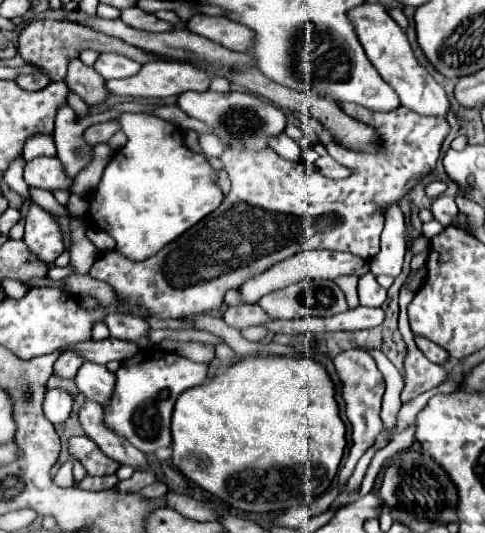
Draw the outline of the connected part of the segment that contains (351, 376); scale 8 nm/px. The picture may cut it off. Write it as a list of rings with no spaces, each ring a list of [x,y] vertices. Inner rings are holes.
[[[363,349],[341,351],[339,355],[335,355],[333,363],[335,363],[337,375],[343,383],[343,399],[347,403],[347,417],[349,417],[351,427],[353,427],[353,435],[351,435],[353,445],[349,449],[349,457],[347,457],[343,469],[339,471],[339,483],[343,487],[345,481],[351,477],[359,457],[375,443],[375,437],[383,429],[383,421],[379,417],[379,411],[381,411],[381,399],[383,399],[383,393],[385,393],[385,381],[383,381],[383,375],[379,375],[379,369],[377,369],[375,361]]]

